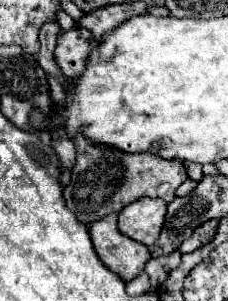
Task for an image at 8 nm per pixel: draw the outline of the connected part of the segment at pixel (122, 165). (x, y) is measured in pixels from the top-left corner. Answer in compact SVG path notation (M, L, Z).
M84 137L76 139L78 159L72 169L72 181L64 189L64 199L70 211L80 223L92 225L108 213L118 213L138 197L160 197L170 203L176 195L174 191L182 181L186 181L186 169L178 161L166 161L150 153L122 153L104 145L92 145Z

